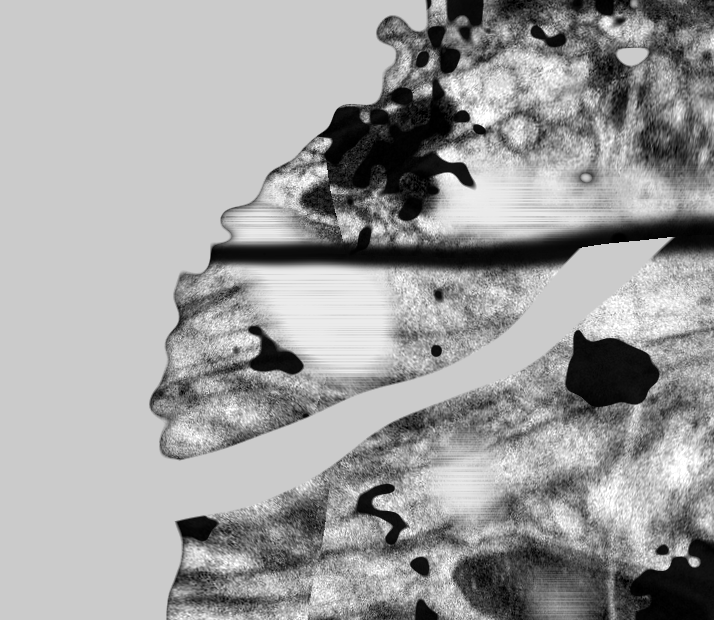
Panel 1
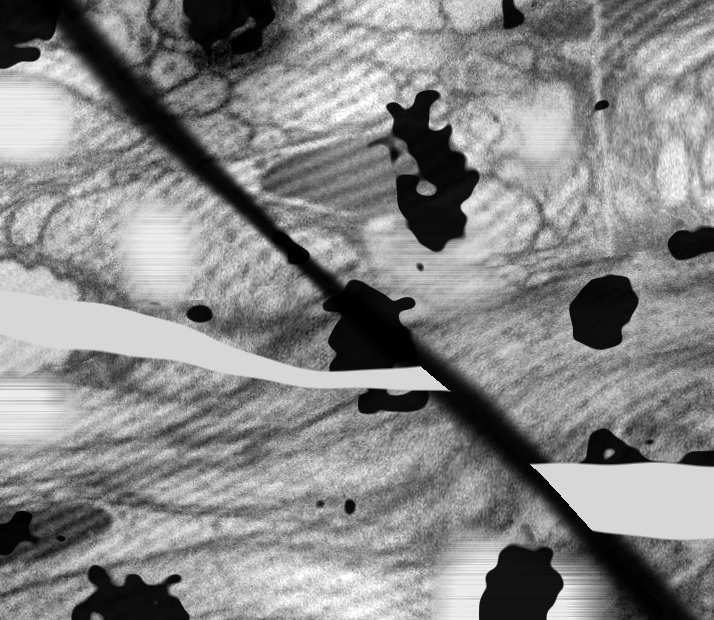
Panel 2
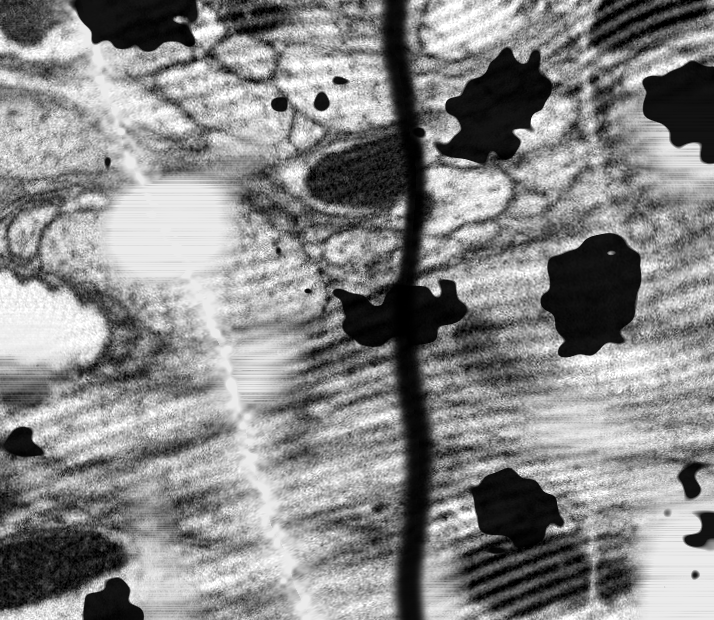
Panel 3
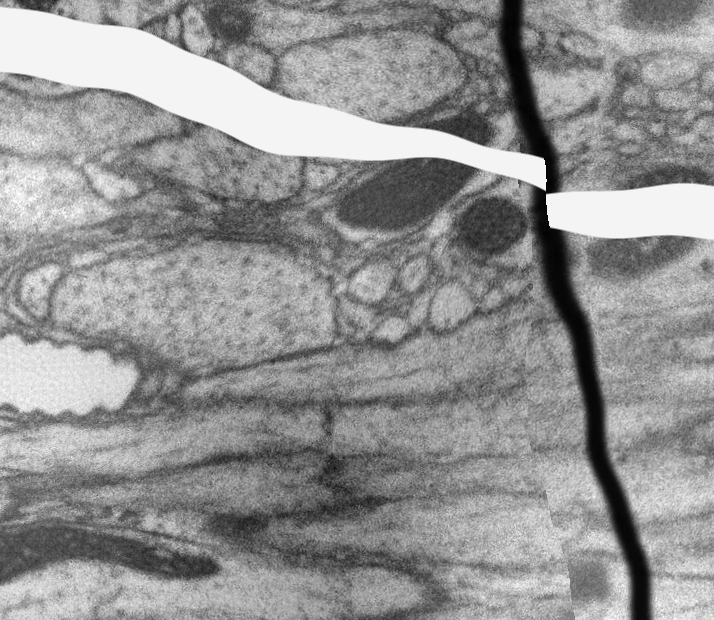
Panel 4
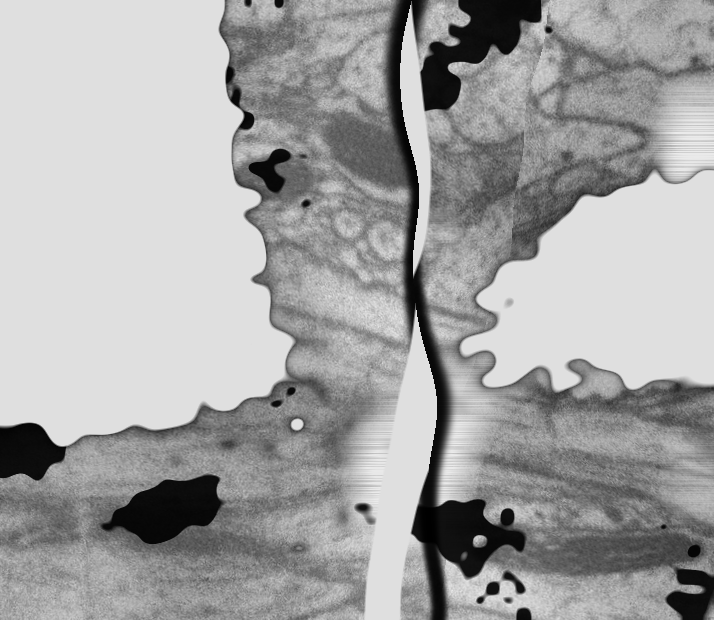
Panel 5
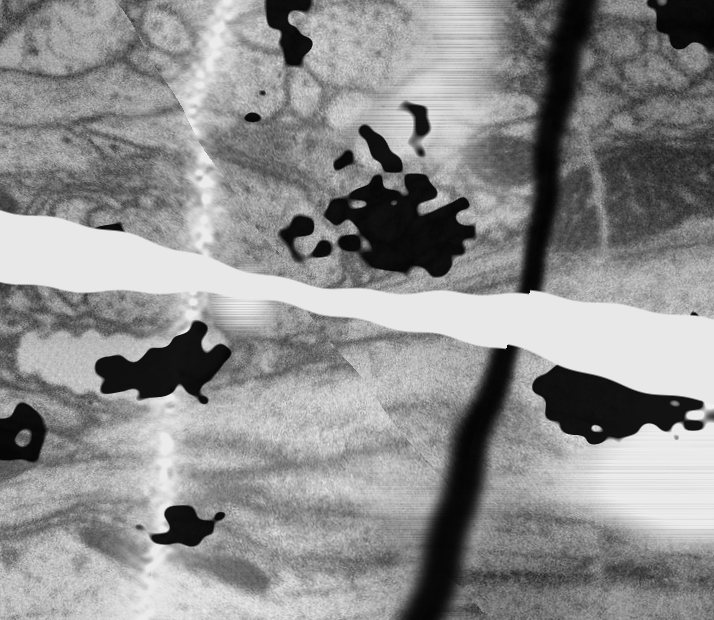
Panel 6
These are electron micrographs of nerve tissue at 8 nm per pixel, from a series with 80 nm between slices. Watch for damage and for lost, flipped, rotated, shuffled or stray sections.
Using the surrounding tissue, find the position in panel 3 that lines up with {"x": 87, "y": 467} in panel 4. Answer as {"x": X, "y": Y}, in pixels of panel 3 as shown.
{"x": 105, "y": 446}

